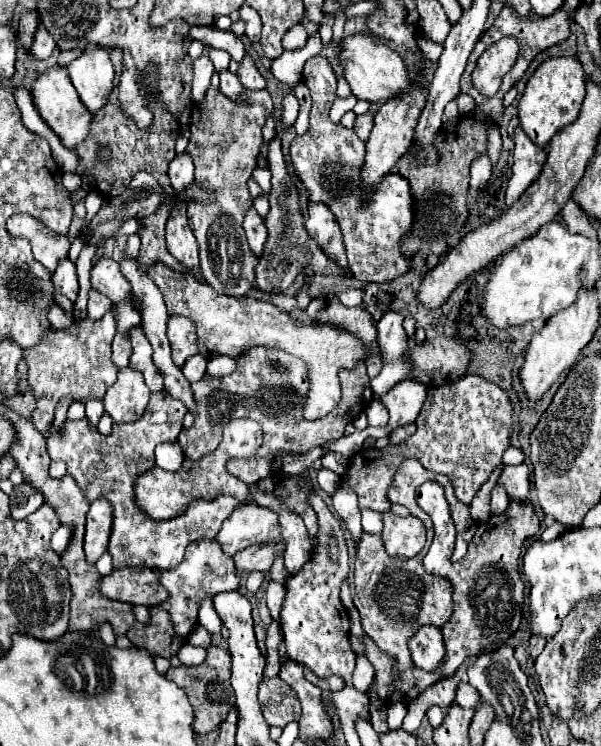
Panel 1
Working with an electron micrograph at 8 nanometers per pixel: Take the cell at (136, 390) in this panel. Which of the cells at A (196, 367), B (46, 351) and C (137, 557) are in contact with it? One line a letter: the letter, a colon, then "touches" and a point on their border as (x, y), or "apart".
A: apart
B: touches (111, 384)
C: touches (141, 414)

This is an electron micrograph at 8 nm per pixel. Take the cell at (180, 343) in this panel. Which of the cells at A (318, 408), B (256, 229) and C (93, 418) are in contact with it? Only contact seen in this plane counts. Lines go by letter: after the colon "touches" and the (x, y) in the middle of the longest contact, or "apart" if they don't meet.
A: touches (194, 326)
B: apart
C: apart

